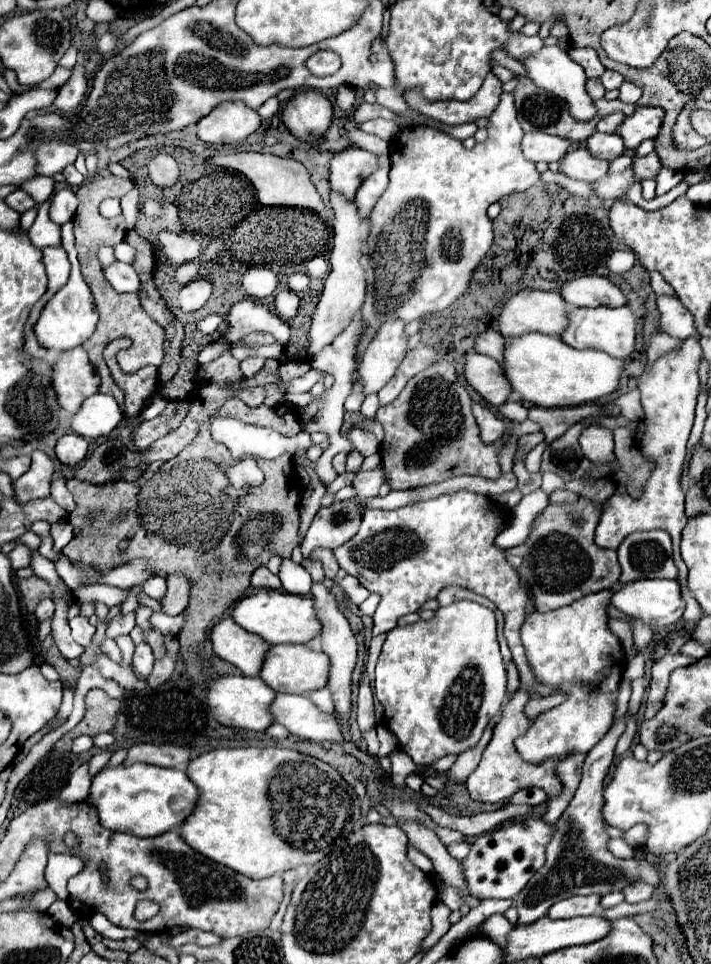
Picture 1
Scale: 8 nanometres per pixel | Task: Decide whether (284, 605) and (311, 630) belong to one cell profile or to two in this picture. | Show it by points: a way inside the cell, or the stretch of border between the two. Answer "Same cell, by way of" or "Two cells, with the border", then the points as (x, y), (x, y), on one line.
Same cell, by way of (293, 621)

